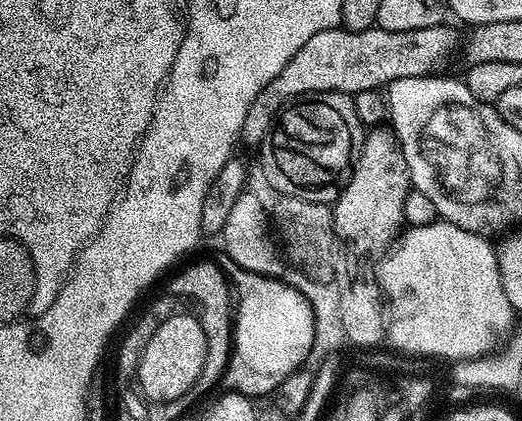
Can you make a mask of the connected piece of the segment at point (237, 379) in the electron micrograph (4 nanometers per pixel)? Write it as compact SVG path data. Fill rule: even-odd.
M228 255L219 256L216 263L232 285L236 297L234 346L230 364L220 381L221 387L251 398L277 393L284 378L307 363L313 348L313 308L304 293L285 279L250 273Z

